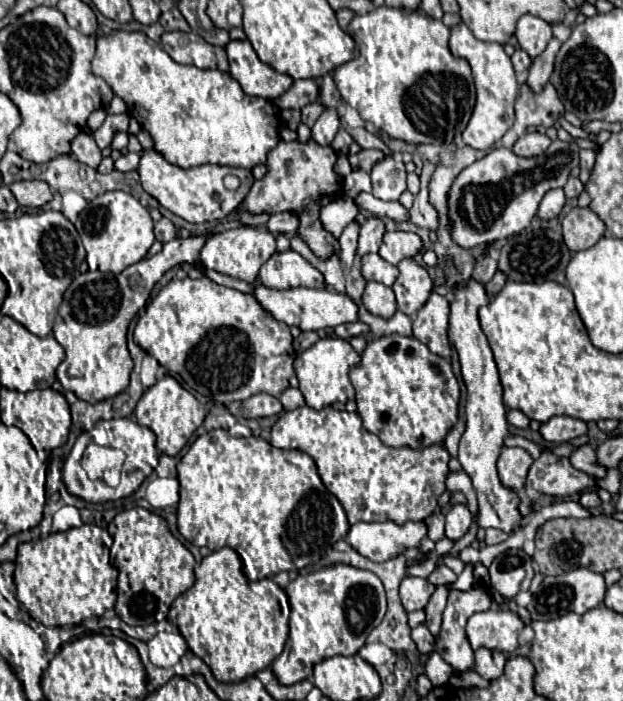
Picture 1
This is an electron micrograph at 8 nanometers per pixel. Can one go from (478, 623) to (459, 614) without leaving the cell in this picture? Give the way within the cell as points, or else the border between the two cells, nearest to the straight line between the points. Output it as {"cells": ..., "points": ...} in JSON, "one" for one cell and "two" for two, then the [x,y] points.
{"cells":"two","points":[[474,651],[465,634],[467,620],[473,614],[490,610],[493,607]]}

